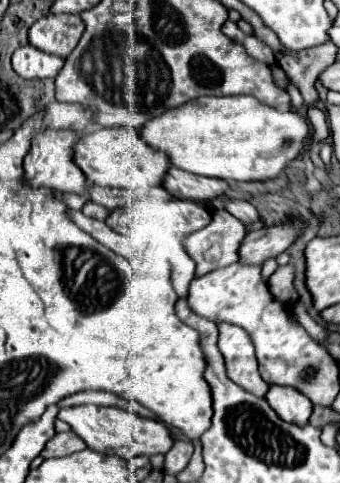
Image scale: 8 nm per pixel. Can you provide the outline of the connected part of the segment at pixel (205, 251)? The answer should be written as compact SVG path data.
M214 209L214 219L206 229L184 239L188 255L196 261L196 277L214 269L222 269L238 261L238 247L246 235L246 227L226 211Z

